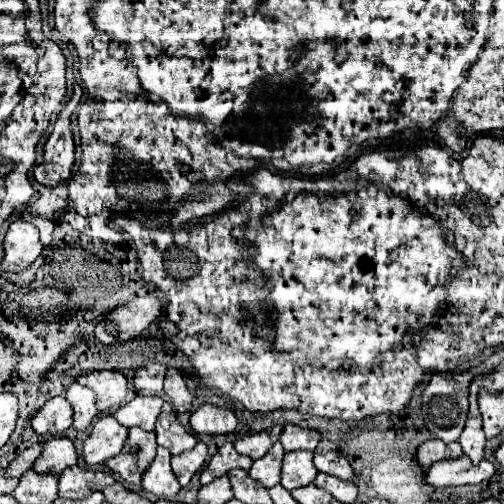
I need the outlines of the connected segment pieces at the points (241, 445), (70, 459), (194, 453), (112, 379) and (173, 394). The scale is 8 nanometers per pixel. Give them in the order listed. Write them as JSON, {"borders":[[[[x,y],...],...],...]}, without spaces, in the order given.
{"borders":[[[[274,426],[270,430],[262,430],[258,434],[252,434],[248,438],[242,438],[242,440],[236,440],[234,442],[234,448],[240,452],[240,454],[246,454],[250,458],[262,458],[270,448],[272,444],[280,438],[282,434],[282,426]]],[[[52,438],[42,444],[42,454],[34,462],[34,470],[38,474],[60,474],[64,468],[74,466],[78,462],[76,448],[70,438]]],[[[198,442],[192,450],[172,456],[172,470],[178,478],[178,482],[182,486],[186,486],[192,480],[192,476],[204,466],[206,458],[208,458],[208,448],[204,442]]],[[[100,370],[78,376],[78,382],[96,392],[96,404],[100,412],[116,410],[128,394],[128,380],[118,370]]],[[[172,368],[172,370],[166,374],[164,392],[166,392],[168,400],[172,402],[172,406],[176,408],[176,412],[190,412],[190,410],[192,410],[194,394],[192,394],[192,390],[186,386],[184,374],[182,374],[178,368]]]]}

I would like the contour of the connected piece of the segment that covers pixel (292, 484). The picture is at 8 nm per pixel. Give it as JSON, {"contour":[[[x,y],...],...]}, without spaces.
{"contour":[[[286,452],[282,464],[282,486],[286,490],[296,490],[314,482],[318,470],[312,464],[310,452]]]}

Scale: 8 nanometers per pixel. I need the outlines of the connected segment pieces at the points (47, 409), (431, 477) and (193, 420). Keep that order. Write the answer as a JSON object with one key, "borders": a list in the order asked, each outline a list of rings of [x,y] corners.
{"borders":[[[[64,396],[50,398],[32,418],[36,434],[62,434],[72,426],[72,408]]],[[[460,456],[456,460],[442,460],[434,462],[432,468],[426,472],[426,482],[436,488],[444,486],[466,486],[466,484],[480,484],[494,474],[494,464],[482,460],[480,466],[474,466],[468,456]]],[[[202,404],[190,416],[190,426],[196,434],[230,434],[238,426],[238,418],[232,410]]]]}

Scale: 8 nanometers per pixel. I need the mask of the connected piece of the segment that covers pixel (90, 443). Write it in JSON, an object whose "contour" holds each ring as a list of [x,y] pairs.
{"contour":[[[112,416],[98,418],[90,436],[84,442],[84,460],[90,466],[98,466],[114,458],[118,452],[122,452],[122,446],[126,444],[126,436],[128,430]]]}

